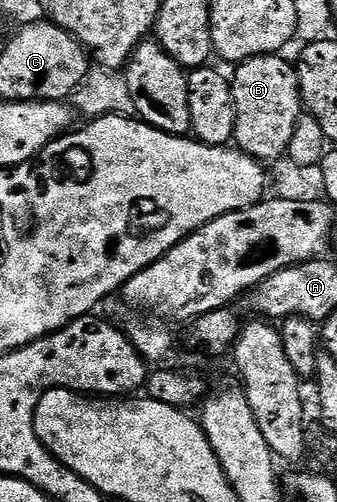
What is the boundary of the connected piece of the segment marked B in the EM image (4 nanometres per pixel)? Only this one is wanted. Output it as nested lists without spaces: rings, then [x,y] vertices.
[[[275,54],[259,55],[253,59],[247,59],[245,63],[241,63],[235,68],[236,76],[233,74],[230,79],[234,93],[234,105],[236,106],[235,146],[261,161],[276,159],[279,155],[280,158],[287,156],[290,137],[294,137],[294,129],[302,114],[300,82],[296,76],[295,66],[280,58],[284,57]]]

